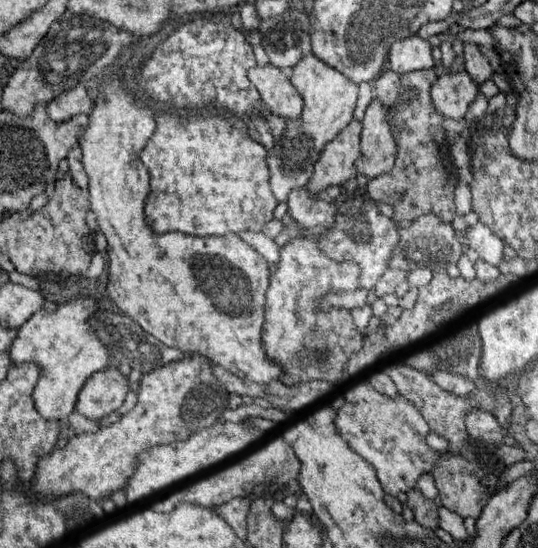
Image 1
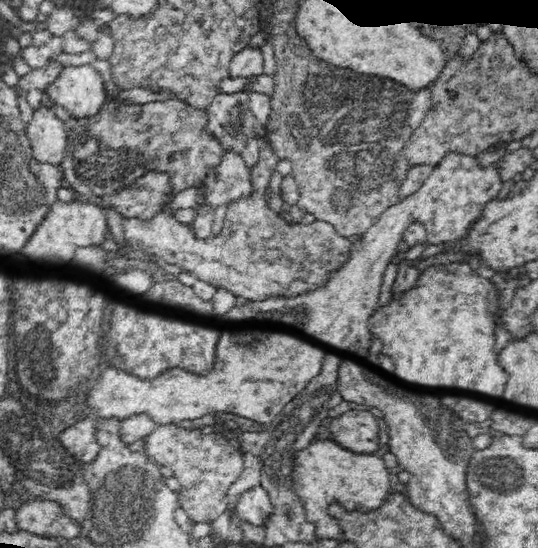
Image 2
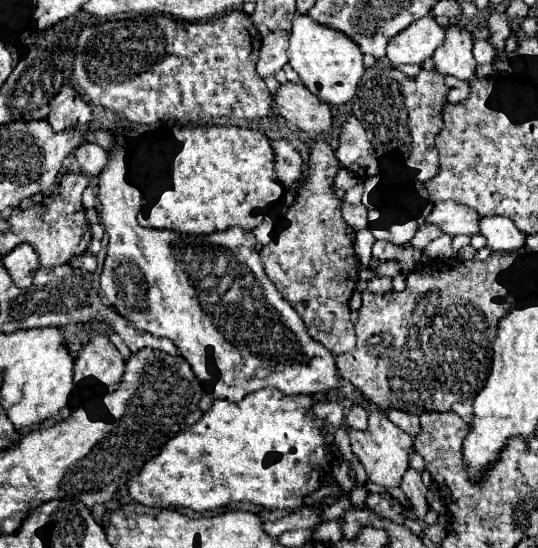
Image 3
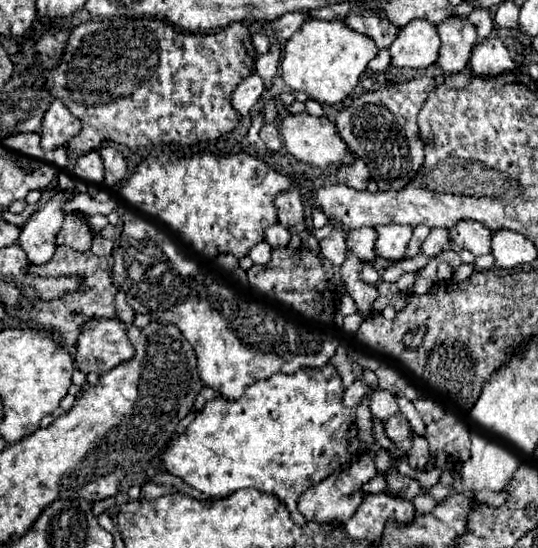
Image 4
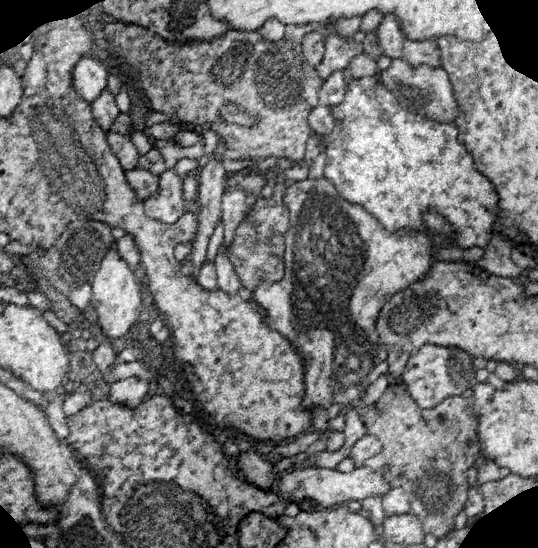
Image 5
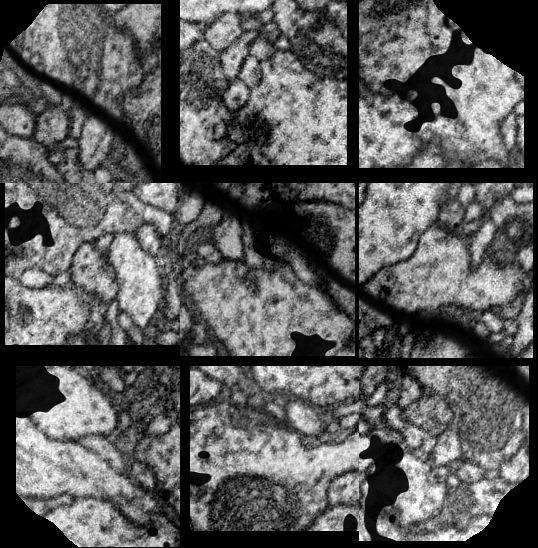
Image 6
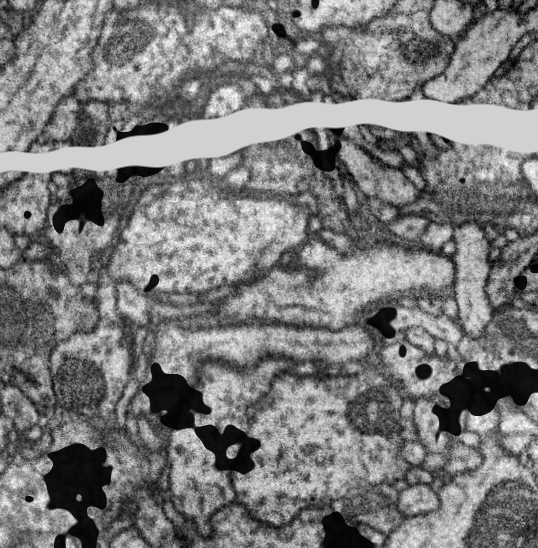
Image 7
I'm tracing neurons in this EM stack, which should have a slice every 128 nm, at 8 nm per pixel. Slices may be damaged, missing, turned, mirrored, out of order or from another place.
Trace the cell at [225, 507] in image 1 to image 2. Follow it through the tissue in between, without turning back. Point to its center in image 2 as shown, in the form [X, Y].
[517, 318]

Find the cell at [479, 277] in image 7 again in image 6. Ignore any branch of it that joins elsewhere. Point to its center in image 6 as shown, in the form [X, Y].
[95, 144]

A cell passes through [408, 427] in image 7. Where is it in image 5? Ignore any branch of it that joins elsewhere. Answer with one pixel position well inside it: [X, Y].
[320, 120]

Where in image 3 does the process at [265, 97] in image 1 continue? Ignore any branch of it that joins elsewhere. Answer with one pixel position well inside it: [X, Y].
[301, 107]

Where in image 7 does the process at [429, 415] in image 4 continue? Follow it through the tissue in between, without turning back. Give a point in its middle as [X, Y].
[463, 459]

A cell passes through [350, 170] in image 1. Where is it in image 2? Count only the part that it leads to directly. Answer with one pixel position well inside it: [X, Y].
[259, 255]

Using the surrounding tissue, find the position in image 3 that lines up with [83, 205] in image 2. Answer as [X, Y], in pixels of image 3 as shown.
[353, 88]

